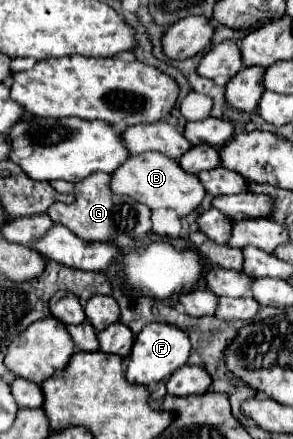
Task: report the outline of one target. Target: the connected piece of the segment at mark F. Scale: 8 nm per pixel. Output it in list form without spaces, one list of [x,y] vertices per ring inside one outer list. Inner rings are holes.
[[[152,322],[134,340],[132,352],[126,360],[126,370],[124,370],[126,380],[130,384],[138,384],[138,386],[150,386],[150,384],[168,380],[168,376],[174,370],[178,370],[180,366],[186,364],[188,354],[190,354],[190,340],[188,340],[188,336],[184,336],[184,332],[176,330],[176,326],[170,326],[170,324]]]

